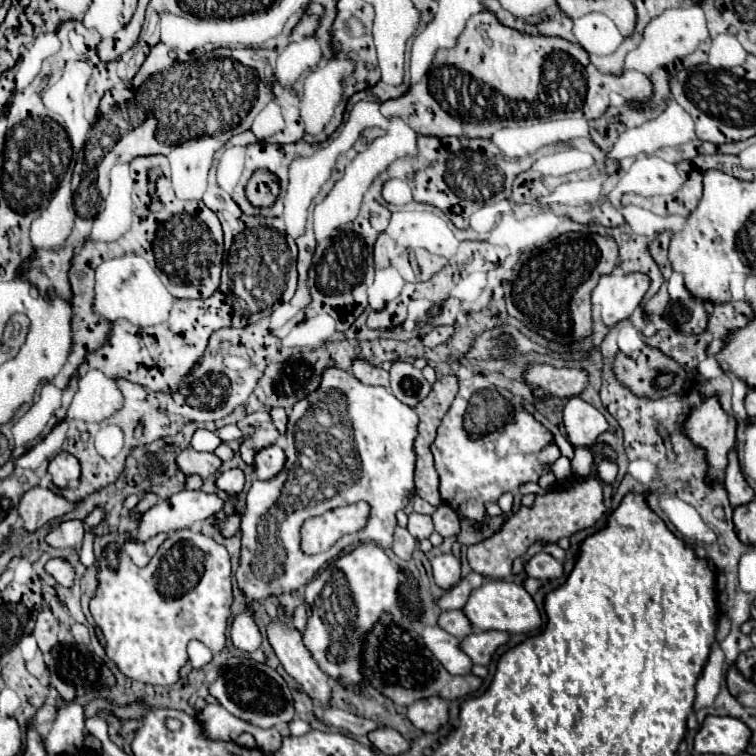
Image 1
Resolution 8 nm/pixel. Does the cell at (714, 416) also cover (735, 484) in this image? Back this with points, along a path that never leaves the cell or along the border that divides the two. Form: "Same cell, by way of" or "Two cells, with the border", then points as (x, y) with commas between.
Two cells, with the border (724, 480), (724, 472), (726, 466), (728, 465), (729, 451), (734, 446), (736, 446)

